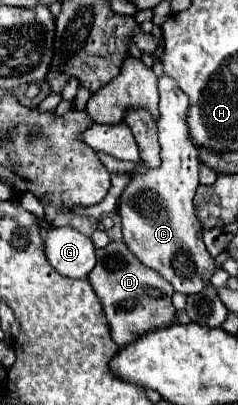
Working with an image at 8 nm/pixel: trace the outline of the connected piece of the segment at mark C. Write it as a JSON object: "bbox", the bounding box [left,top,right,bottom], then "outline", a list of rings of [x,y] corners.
{"bbox":[119,76,217,296],"outline":[[[161,76],[159,78],[159,144],[161,144],[161,166],[155,170],[149,170],[143,176],[133,176],[131,184],[125,188],[125,192],[119,198],[119,216],[123,222],[123,242],[127,248],[149,268],[157,270],[173,288],[175,292],[181,292],[185,296],[203,292],[205,286],[211,284],[211,276],[217,270],[215,260],[207,252],[203,238],[201,238],[201,222],[195,216],[193,210],[193,196],[195,188],[199,184],[197,172],[199,172],[199,156],[197,146],[191,142],[191,134],[187,128],[187,108],[189,100],[187,94],[181,92],[181,88],[175,84],[173,78]]]}

